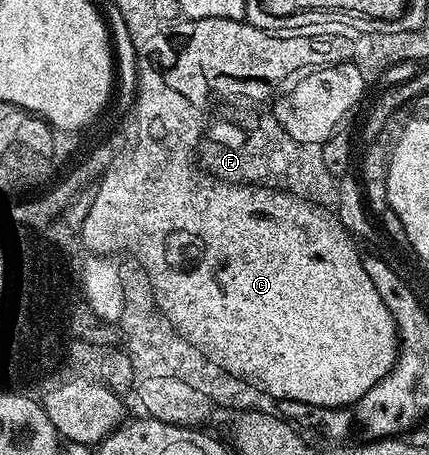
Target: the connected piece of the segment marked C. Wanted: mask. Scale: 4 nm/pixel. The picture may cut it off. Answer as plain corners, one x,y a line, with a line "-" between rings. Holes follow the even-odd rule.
191,17
176,20
172,27
157,28
157,37
145,45
145,53
137,58
136,99
139,103
135,116
137,121
141,121
141,145
137,145
137,153
133,153
133,157
129,157
121,169
113,169
113,173
109,173
109,181
105,181
105,189
100,189
97,205
91,206
89,221
85,221
85,241
99,250
113,249
113,245
129,245
129,249
133,249
133,253
145,261
149,277
153,277
153,285
157,285
157,301
161,301
161,309
173,317
173,325
177,325
177,329
181,329
181,333
185,333
185,337
189,337
197,349
201,333
209,345
217,345
223,351
225,363
233,365
235,371
241,367
241,373
257,373
257,381
267,381
269,395
276,395
286,402
313,404
320,410
353,407
364,393
371,391
371,387
383,379
383,375
393,370
399,344
395,319
391,319
391,311
387,311
383,299
379,299
379,291
375,291
375,283
371,283
367,276
361,262
363,253
357,250
358,242
354,235
345,229
341,221
333,221
329,213
321,213
321,209
313,209
313,205
301,205
301,201
293,201
293,197
281,197
281,193
265,193
265,189
229,189
229,185
217,185
217,181
201,177
201,173
193,169
193,161
189,161
189,145
193,145
193,137
197,137
197,125
201,125
197,101
201,101
205,85
213,85
213,89
245,89
249,97
265,103
274,96
273,88
276,85
284,86
294,75
320,69
324,61
338,61
339,55
346,54
347,43
339,43
339,39
333,36
317,37
310,32
305,37
277,37
276,32
270,31
265,37
257,37
262,26
257,23
248,25
247,22
238,19
231,29
231,17
227,17
225,27
223,17
-
153,125
165,125
165,129
157,129
157,133
153,133
-
161,137
169,137
169,145
165,145
165,149
161,149

